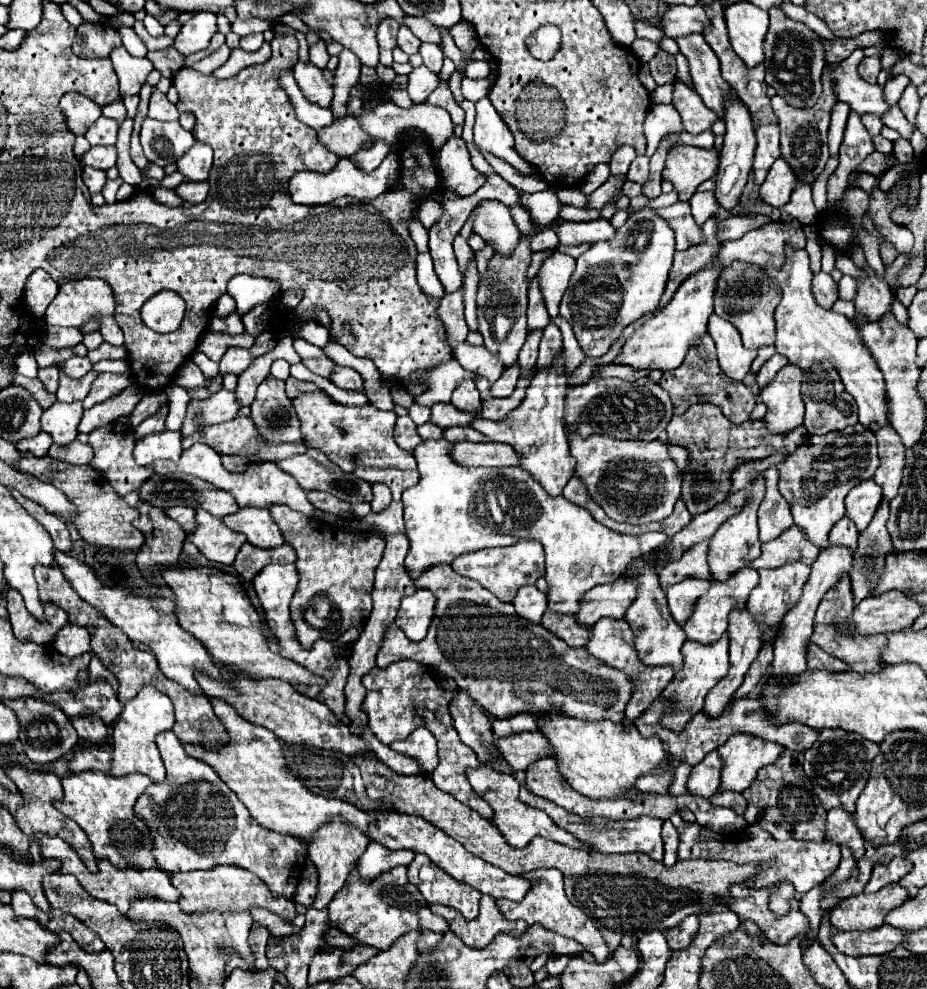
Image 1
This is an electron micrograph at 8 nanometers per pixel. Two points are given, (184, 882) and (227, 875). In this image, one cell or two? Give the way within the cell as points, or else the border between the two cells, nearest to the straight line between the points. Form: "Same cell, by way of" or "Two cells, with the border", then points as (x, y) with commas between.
Same cell, by way of (205, 875)

